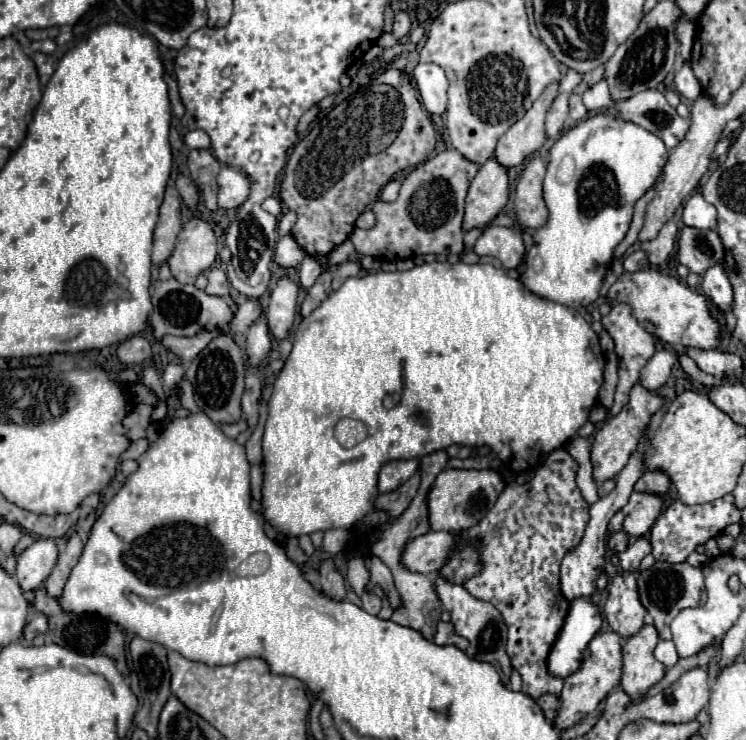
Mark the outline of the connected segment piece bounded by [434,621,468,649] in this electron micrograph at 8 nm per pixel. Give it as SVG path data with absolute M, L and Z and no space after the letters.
M444 621L438 623L438 627L436 627L436 635L434 635L434 641L440 643L440 645L444 645L444 643L452 643L452 645L456 645L456 647L460 647L460 649L466 649L466 647L468 647L468 641L466 641L464 637L456 635L454 625L452 625L450 621L448 621L448 623L444 623Z

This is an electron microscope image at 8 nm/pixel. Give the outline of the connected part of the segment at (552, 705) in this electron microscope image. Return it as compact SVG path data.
M542 695L538 699L538 703L540 703L540 707L542 707L542 711L544 711L546 719L548 719L548 723L554 723L554 719L558 715L558 709L560 709L560 699L556 695Z

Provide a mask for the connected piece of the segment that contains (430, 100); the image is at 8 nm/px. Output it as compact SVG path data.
M418 63L414 75L426 111L432 115L444 115L448 107L448 79L444 69L434 63Z

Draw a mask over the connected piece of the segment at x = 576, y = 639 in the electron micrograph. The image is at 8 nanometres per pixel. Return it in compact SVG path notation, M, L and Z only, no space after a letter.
M574 599L570 603L564 627L548 655L548 671L556 677L568 677L580 667L582 653L590 639L598 633L602 617L598 605L588 599Z

